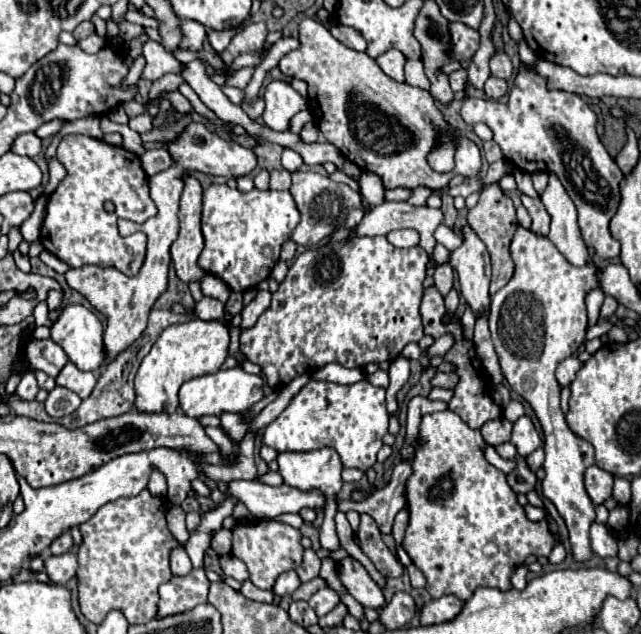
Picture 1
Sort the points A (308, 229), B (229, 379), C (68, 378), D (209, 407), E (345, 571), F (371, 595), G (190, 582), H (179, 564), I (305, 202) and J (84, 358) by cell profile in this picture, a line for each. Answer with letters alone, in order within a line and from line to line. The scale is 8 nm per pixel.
A I
B D
C
E F
G
H
J

